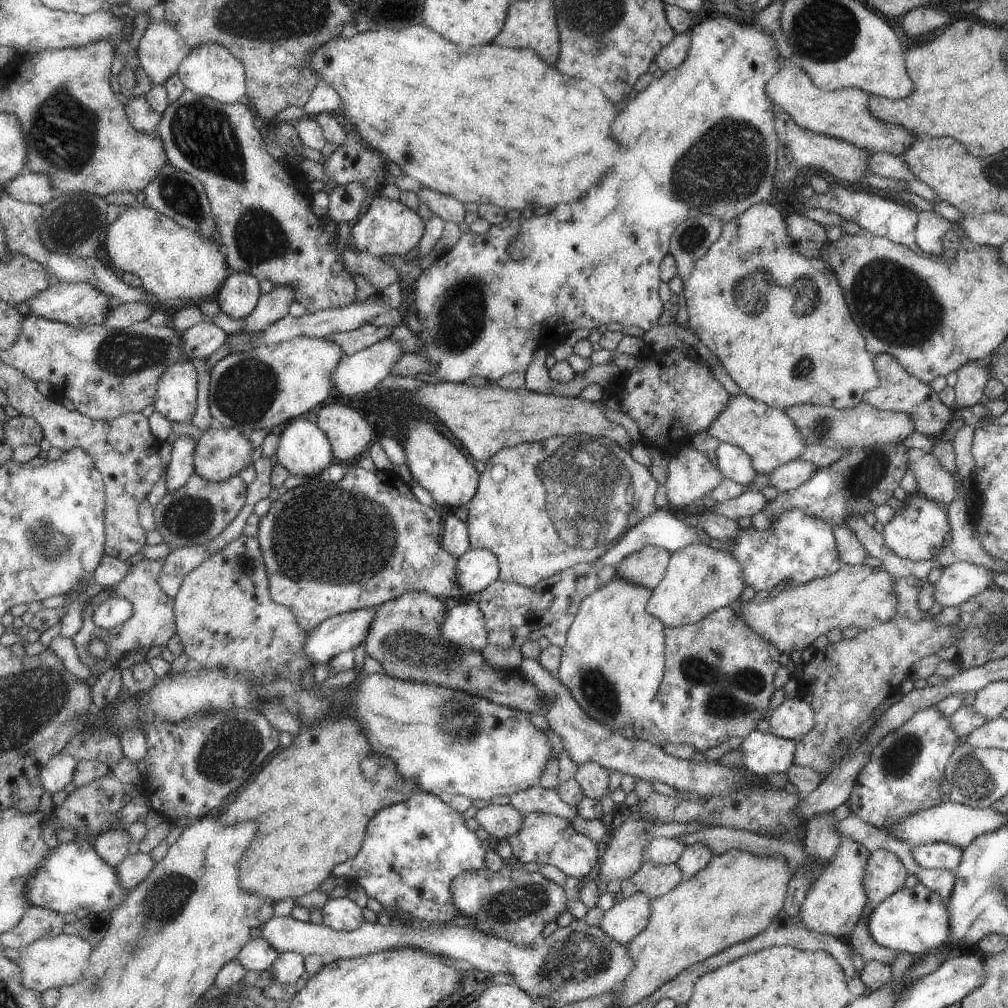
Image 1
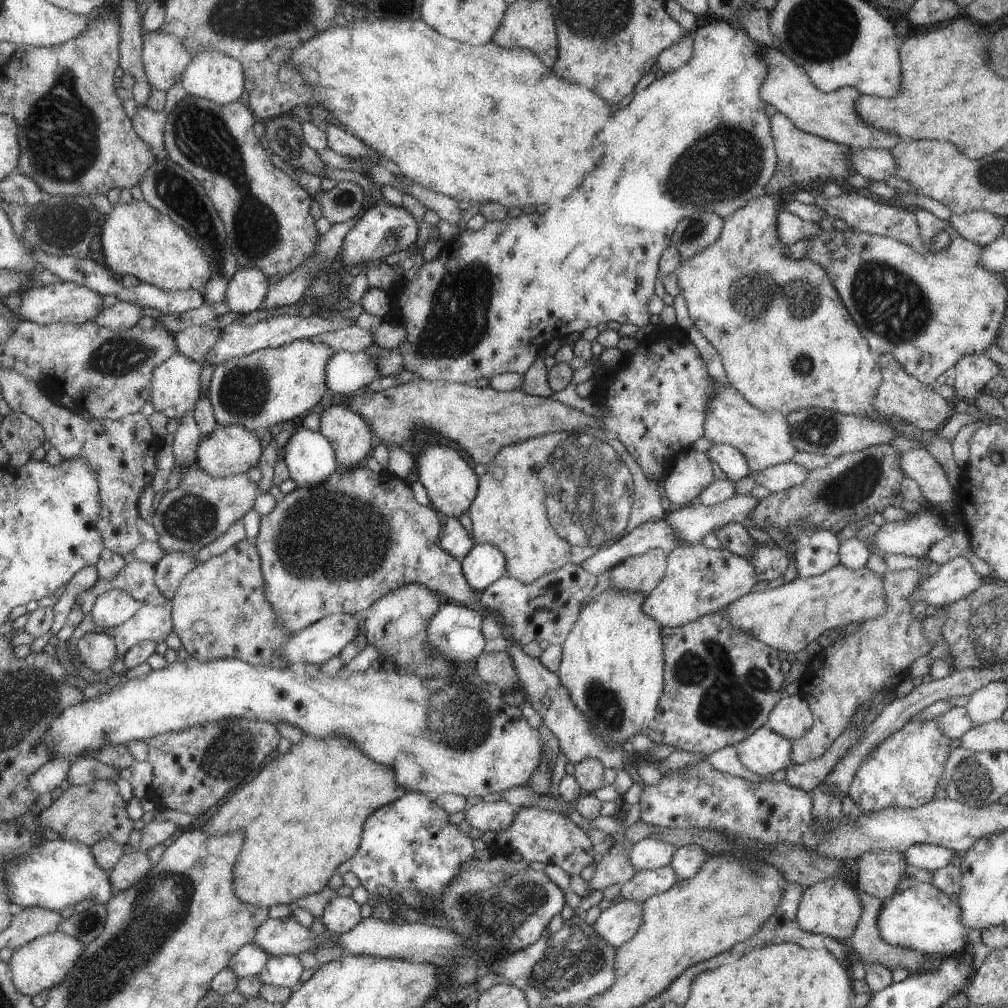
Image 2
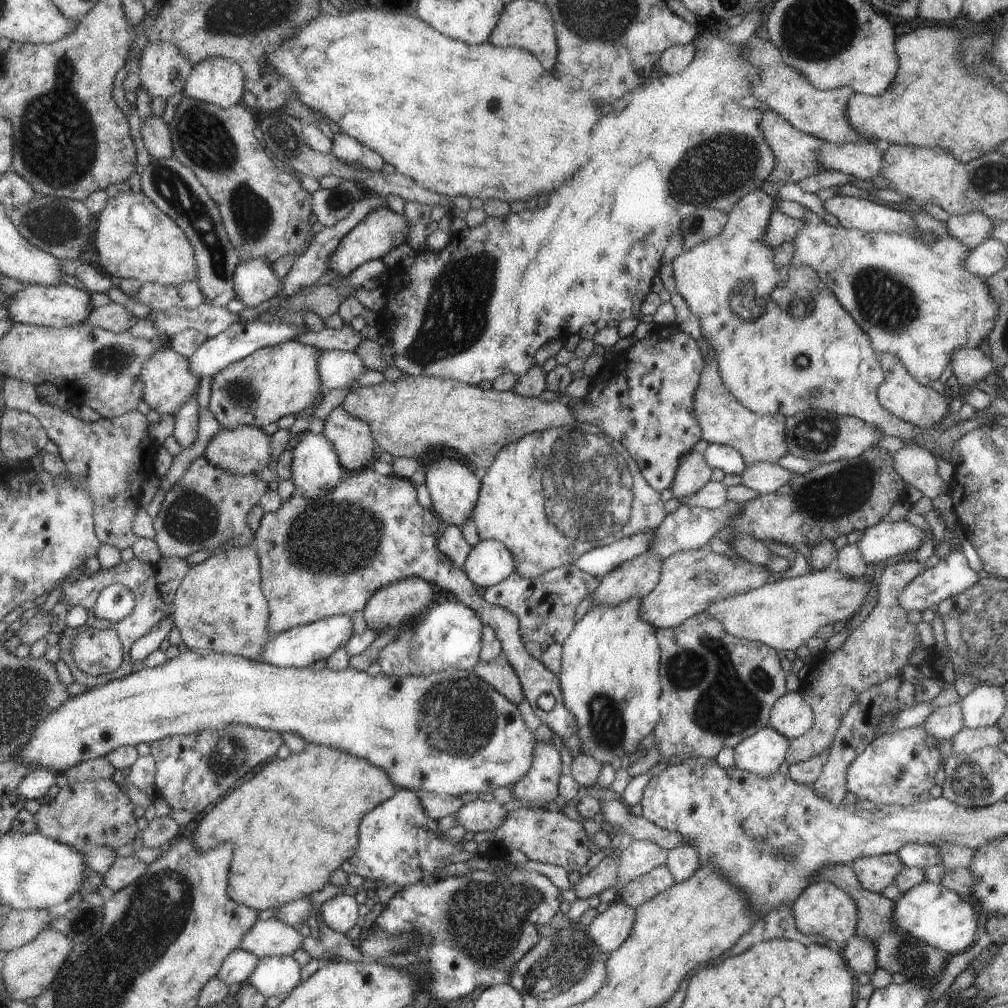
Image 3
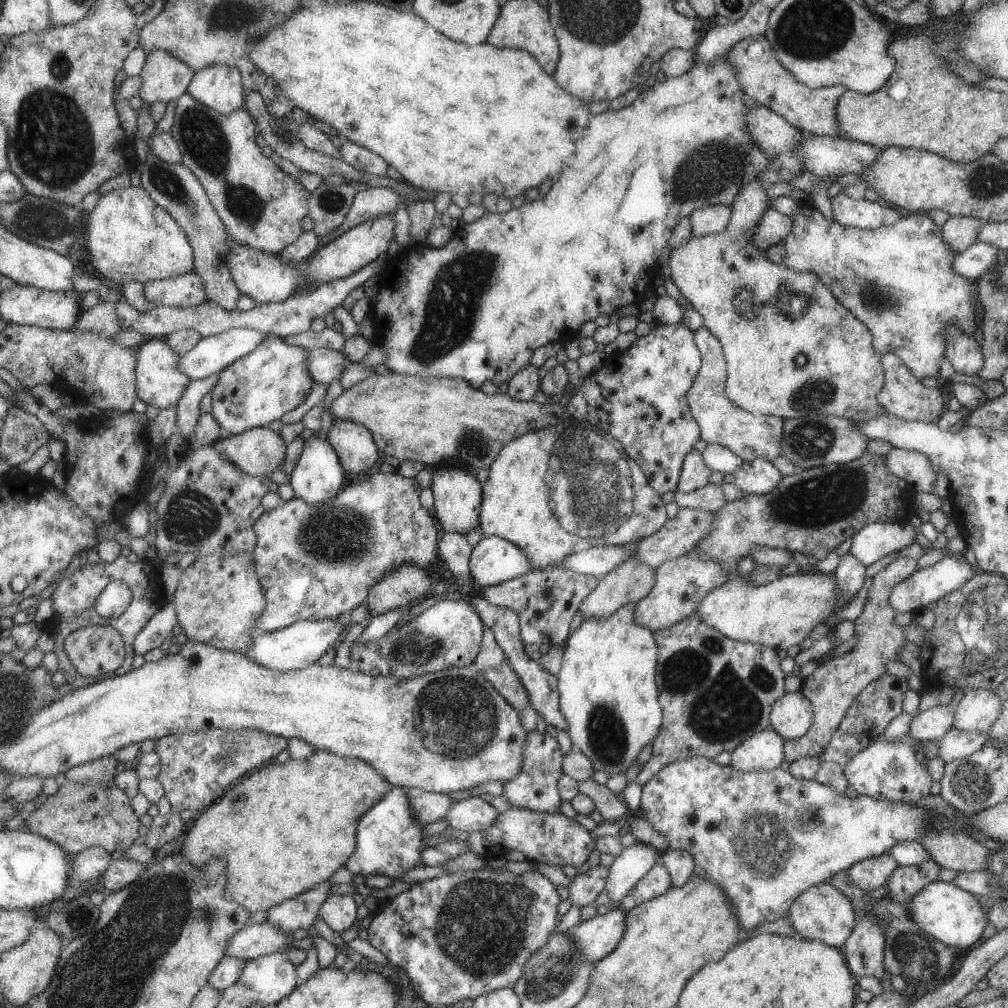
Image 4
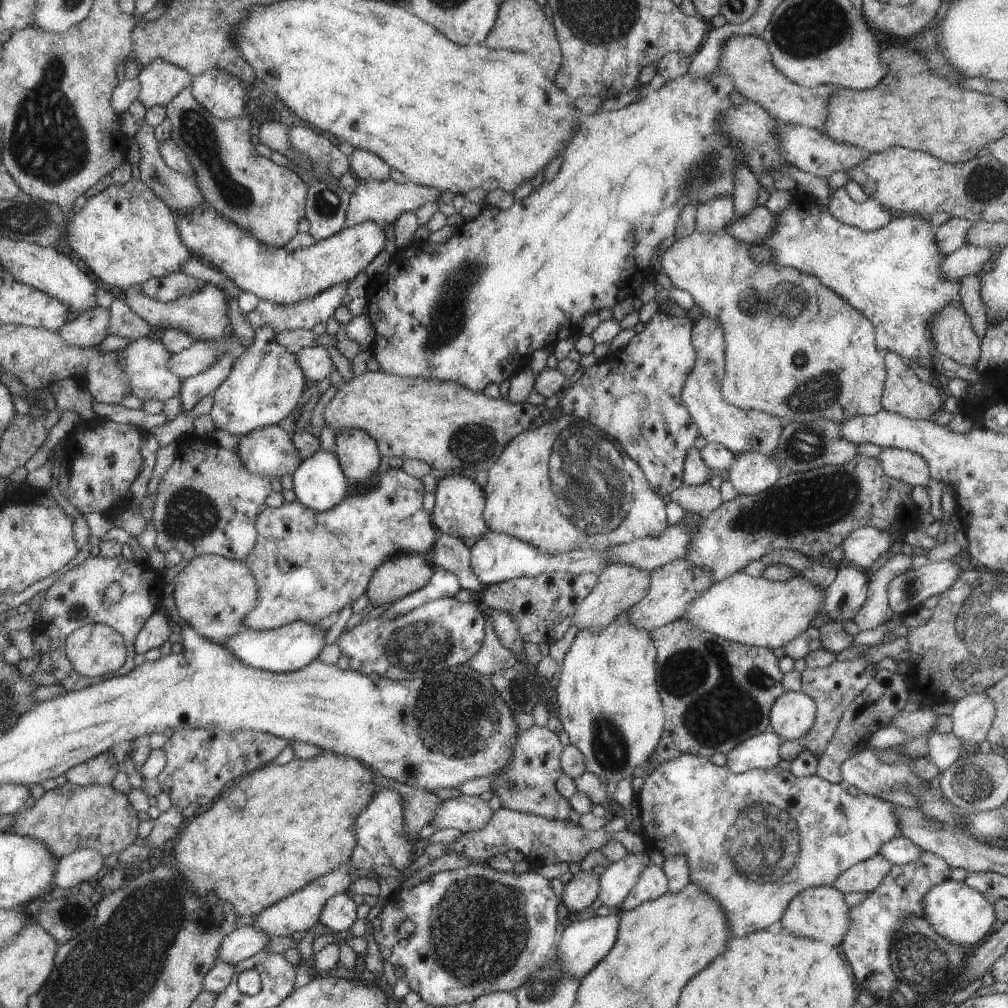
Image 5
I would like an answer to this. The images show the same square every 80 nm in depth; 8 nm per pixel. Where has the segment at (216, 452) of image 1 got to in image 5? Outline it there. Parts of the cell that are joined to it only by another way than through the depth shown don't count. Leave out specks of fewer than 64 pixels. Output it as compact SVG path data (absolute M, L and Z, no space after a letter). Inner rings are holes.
M269 425L246 434L240 438L236 451L251 472L272 479L287 473L291 475L300 463L291 437L278 425Z

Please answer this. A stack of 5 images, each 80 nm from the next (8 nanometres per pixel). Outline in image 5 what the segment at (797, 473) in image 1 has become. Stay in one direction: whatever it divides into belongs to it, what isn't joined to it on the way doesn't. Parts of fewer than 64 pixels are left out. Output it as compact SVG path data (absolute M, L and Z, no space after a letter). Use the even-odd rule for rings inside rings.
M761 453L734 454L727 471L729 482L739 495L761 493L769 489L782 474L772 459Z

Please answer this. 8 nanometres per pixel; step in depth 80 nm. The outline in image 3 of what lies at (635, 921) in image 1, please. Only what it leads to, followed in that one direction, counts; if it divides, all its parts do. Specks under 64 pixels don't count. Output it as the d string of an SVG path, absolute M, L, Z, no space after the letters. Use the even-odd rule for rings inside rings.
M615 901L607 909L597 913L588 927L588 937L600 951L610 953L630 936L635 922L636 910L625 903Z

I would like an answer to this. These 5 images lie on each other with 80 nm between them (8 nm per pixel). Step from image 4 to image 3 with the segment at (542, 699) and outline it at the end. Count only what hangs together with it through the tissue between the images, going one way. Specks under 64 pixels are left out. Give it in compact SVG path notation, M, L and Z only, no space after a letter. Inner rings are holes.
M365 466L364 470L355 474L349 474L322 495L311 498L293 493L277 510L262 514L260 526L255 533L255 545L262 566L263 594L269 603L267 630L276 635L293 629L294 626L306 625L331 615L352 614L356 610L363 610L369 598L382 587L405 577L419 577L431 583L436 590L452 592L457 602L477 612L483 625L494 628L502 653L517 675L523 698L529 703L533 714L539 718L541 724L545 724L560 738L572 755L581 753L582 742L578 737L576 720L562 703L557 675L547 670L539 659L534 659L526 650L518 631L518 618L507 609L487 603L477 593L474 583L470 582L462 568L438 549L437 530L439 522L435 514L417 504L415 486L409 479L401 480L393 474L383 476L373 471L370 466ZM540 694L551 694L554 698L554 705L548 712L535 705Z

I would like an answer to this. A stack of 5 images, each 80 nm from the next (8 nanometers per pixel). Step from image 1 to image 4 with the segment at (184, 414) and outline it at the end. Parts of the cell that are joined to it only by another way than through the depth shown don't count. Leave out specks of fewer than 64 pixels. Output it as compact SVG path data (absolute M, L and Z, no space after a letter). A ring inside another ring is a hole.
M151 338L139 346L139 362L136 368L139 399L159 409L177 405L193 379L180 367L182 356L171 348L165 338Z

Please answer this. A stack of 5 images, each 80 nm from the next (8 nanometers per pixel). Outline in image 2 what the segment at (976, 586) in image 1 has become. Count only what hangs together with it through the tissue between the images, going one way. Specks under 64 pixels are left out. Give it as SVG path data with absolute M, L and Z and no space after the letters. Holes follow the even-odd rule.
M955 557L942 564L932 576L919 581L909 600L912 604L919 601L941 608L975 592L982 584L981 577L965 557Z

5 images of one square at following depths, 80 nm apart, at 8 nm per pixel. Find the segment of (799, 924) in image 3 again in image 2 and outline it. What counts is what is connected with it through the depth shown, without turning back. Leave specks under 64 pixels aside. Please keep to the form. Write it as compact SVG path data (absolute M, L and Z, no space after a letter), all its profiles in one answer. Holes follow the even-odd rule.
M827 877L802 890L802 898L798 904L797 921L804 932L838 939L847 943L861 918L862 901L858 897L859 888L855 888L843 877Z

